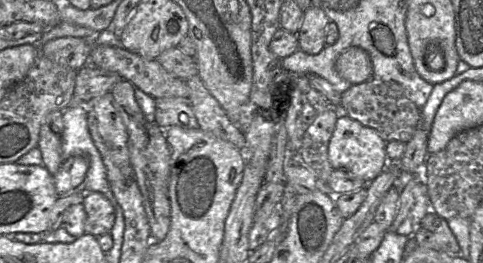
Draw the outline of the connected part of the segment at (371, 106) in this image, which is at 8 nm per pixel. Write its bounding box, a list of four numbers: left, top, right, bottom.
[340,79,421,143]

